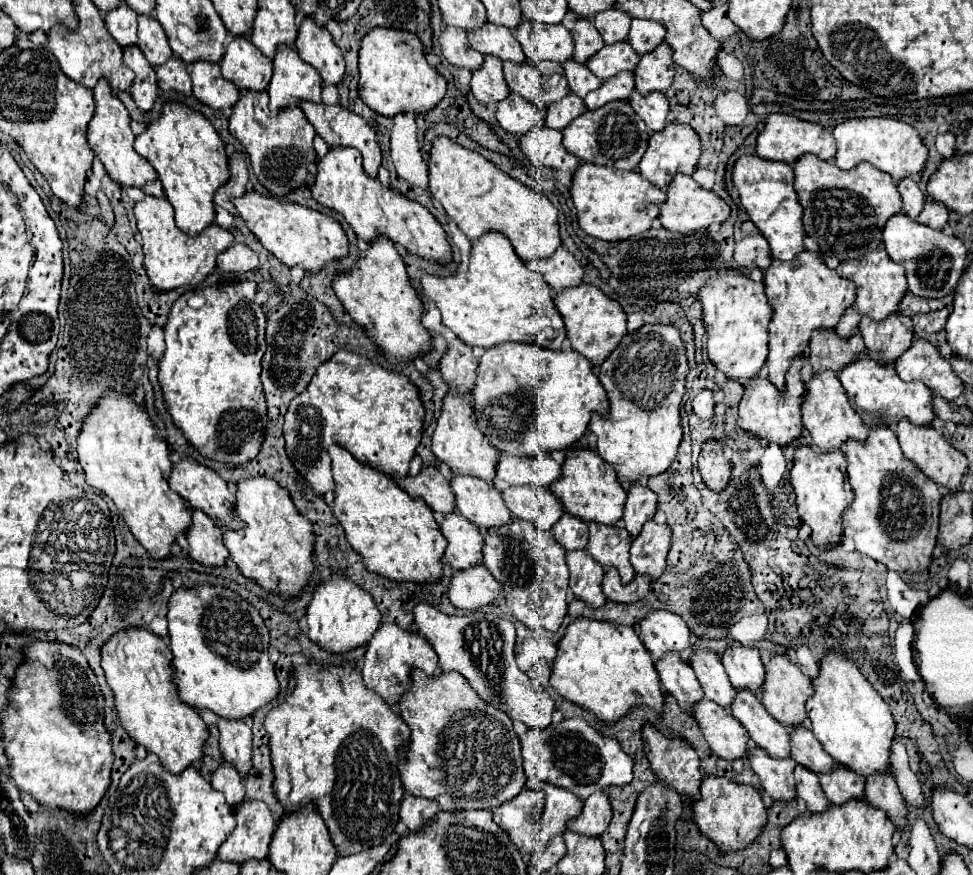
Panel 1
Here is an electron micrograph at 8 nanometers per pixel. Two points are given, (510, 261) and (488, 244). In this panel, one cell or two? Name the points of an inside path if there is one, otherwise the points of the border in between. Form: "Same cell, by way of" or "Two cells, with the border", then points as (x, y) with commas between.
Same cell, by way of (499, 254)

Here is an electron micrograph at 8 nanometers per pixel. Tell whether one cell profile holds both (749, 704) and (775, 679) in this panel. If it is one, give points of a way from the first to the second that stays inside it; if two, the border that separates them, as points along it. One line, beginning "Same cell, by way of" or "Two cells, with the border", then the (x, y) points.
Two cells, with the border (759, 695), (760, 702), (764, 705), (764, 708), (778, 722), (785, 723), (790, 728)

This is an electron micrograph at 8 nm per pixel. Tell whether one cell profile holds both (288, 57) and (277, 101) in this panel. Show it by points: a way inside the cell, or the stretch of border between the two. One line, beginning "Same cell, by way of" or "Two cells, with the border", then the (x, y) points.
Same cell, by way of (291, 82)

